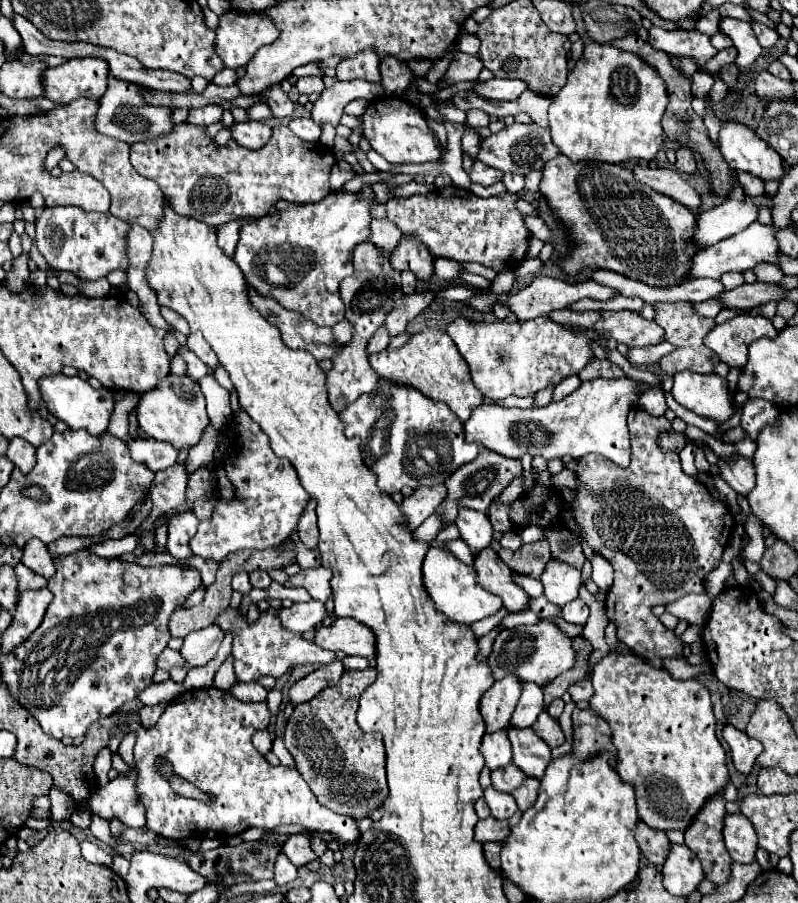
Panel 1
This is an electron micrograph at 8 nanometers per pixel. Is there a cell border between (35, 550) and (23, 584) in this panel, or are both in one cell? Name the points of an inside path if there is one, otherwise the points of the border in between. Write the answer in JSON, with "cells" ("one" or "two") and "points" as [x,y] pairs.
{"cells":"two","points":[[21,562],[26,567],[28,567],[28,569],[34,571],[34,573],[37,573],[42,577],[46,577],[47,580]]}

